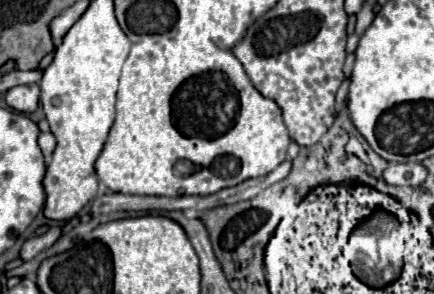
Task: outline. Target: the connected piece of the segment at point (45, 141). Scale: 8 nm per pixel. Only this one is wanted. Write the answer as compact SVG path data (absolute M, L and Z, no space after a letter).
M42 133L40 139L38 139L38 143L40 143L40 149L44 151L44 155L50 157L52 151L54 151L54 147L56 147L56 139L54 139L54 135L52 135L52 133Z

